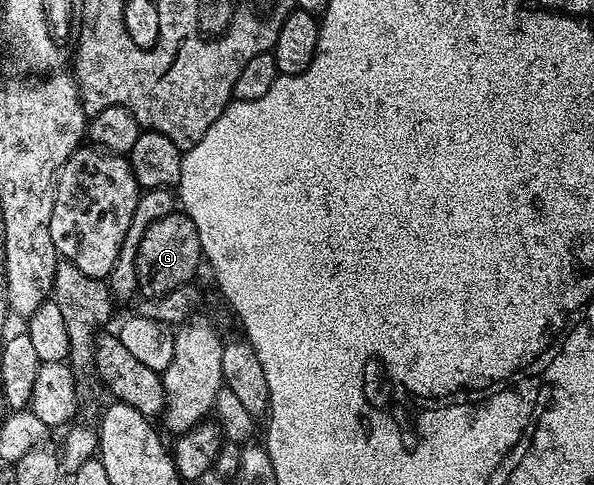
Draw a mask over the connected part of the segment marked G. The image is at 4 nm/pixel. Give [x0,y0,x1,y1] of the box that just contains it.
[132,212,203,298]

